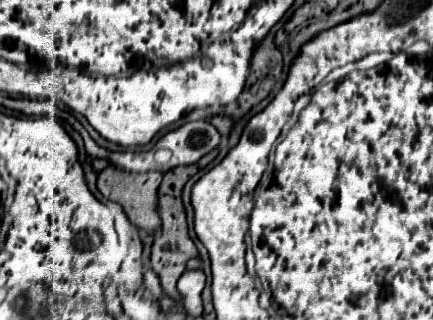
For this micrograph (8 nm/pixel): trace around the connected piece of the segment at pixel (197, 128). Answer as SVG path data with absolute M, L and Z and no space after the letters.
M209 121L185 123L183 127L163 135L157 141L157 147L165 147L173 153L171 161L165 169L173 169L177 165L197 163L203 155L211 153L221 143L219 131Z

